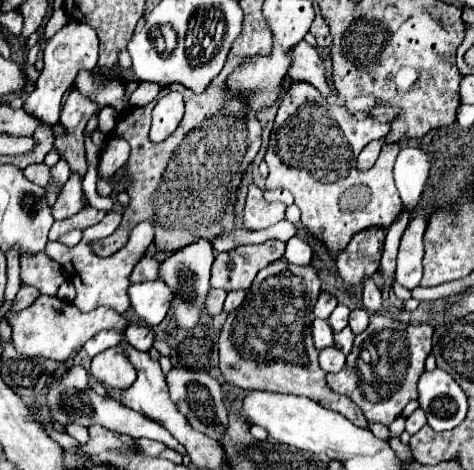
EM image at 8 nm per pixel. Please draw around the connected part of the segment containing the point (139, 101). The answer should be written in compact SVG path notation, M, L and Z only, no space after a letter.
M142 82L141 88L136 89L129 98L129 105L147 105L163 87L157 83Z

